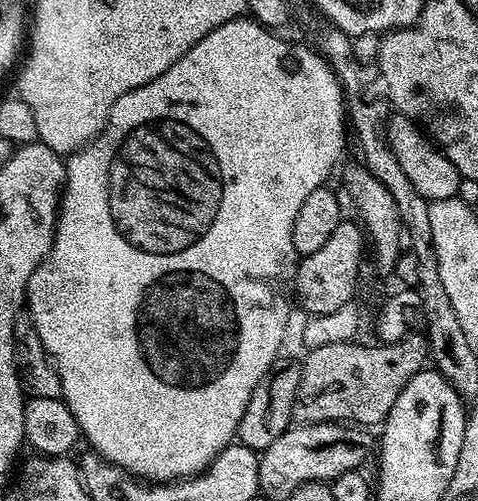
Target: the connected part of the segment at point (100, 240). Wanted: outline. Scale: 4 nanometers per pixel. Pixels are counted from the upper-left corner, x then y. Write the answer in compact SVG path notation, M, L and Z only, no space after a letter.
M251 16L236 17L233 21L222 23L222 27L214 27L178 63L174 63L158 79L146 83L142 87L134 87L134 91L126 91L118 103L110 111L108 121L104 125L104 131L82 149L67 158L64 170L64 188L60 195L60 211L56 218L56 234L52 240L50 251L46 259L30 275L30 283L26 294L26 311L32 317L32 325L38 331L38 339L42 347L48 352L49 358L54 362L56 374L60 376L62 383L62 399L70 407L74 419L78 423L83 440L89 441L91 448L100 456L105 457L111 465L124 470L125 473L136 479L143 479L148 483L175 483L185 479L191 479L207 469L209 463L225 449L233 444L234 438L239 434L242 415L246 415L246 407L250 403L250 395L254 395L254 387L266 375L266 371L281 356L280 344L284 341L284 332L288 329L288 316L294 309L294 286L296 283L296 267L298 254L294 247L292 232L294 231L294 218L302 207L302 202L310 196L310 191L321 188L324 181L332 173L336 164L341 164L340 156L344 153L344 129L346 131L346 100L344 88L332 70L328 61L315 49L307 49L304 45L295 45L292 41L283 41L280 35L273 30L264 28L259 21Z

